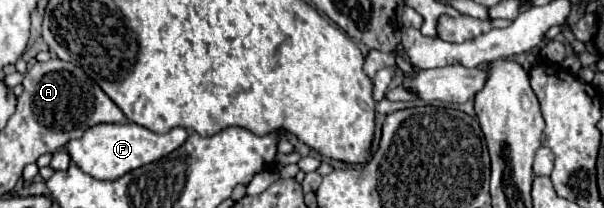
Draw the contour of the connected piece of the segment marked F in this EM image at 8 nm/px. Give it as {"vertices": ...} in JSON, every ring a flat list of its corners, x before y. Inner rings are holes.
{"vertices":[[101,123,101,125,87,129,79,139,69,141,67,151,69,151,71,161,81,171,91,175,93,179,115,181,137,167,143,167,147,163,153,163,153,161,169,155,171,151,181,147,185,143,185,139,187,139,187,131,183,127,175,127,169,133,159,135,159,133,153,133,137,123,127,123,127,125]]}

